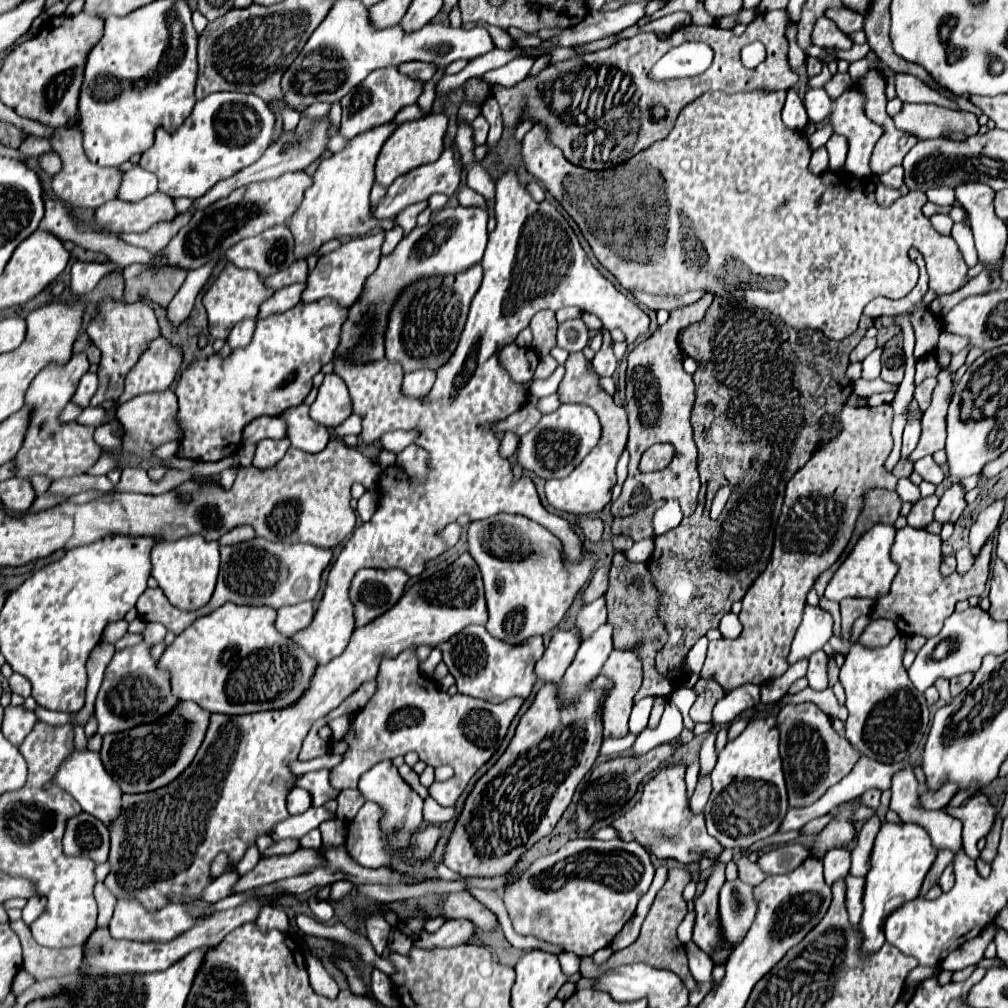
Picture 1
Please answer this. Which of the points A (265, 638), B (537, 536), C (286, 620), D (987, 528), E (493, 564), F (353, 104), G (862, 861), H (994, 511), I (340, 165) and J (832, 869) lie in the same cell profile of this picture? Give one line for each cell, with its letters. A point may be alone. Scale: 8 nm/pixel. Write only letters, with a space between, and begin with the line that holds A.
A
B E
C
D H
F
G
I
J

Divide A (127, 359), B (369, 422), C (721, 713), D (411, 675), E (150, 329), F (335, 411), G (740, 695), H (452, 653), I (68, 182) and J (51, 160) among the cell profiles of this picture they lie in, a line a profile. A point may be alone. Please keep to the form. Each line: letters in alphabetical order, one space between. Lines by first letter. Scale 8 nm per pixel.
A E
B
C G
D
F
H
I
J

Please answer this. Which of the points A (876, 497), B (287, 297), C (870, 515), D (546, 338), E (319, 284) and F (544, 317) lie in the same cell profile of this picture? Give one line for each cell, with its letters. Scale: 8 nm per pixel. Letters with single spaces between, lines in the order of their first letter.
A C
B
D F
E

